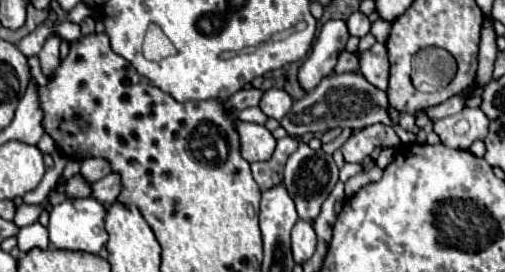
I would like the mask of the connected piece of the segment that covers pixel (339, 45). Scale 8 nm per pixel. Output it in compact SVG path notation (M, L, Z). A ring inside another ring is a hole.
M329 20L309 54L309 58L301 64L297 80L305 92L313 90L321 78L329 76L335 68L339 52L345 48L345 42L349 38L347 26L343 20Z

